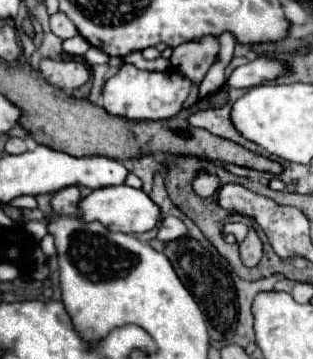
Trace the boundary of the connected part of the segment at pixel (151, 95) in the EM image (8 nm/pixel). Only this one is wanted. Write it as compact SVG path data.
M123 64L119 72L111 76L103 86L103 108L113 116L131 120L165 120L181 110L189 92L191 82L175 70L167 74L167 72L139 70L133 64Z

